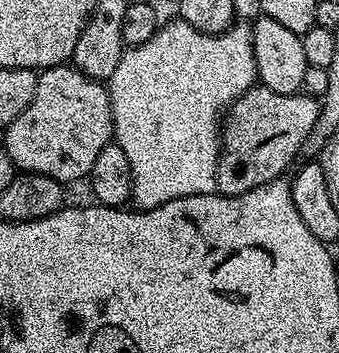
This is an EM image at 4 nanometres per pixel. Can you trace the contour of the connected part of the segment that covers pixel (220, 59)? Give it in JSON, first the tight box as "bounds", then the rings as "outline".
{"bounds":[107,17,258,211],"outline":[[[177,17],[174,18],[174,23],[162,22],[157,28],[155,37],[151,37],[151,41],[126,46],[125,52],[119,57],[119,65],[115,68],[115,73],[111,73],[111,77],[107,80],[107,86],[111,101],[111,113],[113,114],[113,139],[119,145],[119,149],[123,149],[123,153],[131,165],[131,177],[133,178],[131,199],[140,210],[150,211],[159,205],[167,205],[167,201],[175,201],[192,195],[212,195],[217,191],[217,159],[222,152],[219,138],[219,116],[228,108],[229,104],[234,103],[244,91],[249,90],[257,82],[258,75],[252,47],[252,33],[248,26],[234,25],[228,31],[218,35],[208,35],[191,25],[187,25],[181,18]]]}

